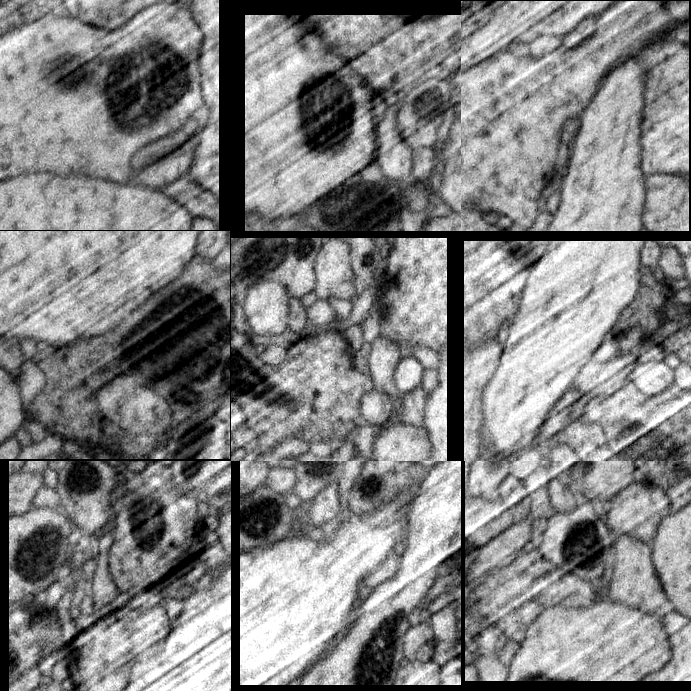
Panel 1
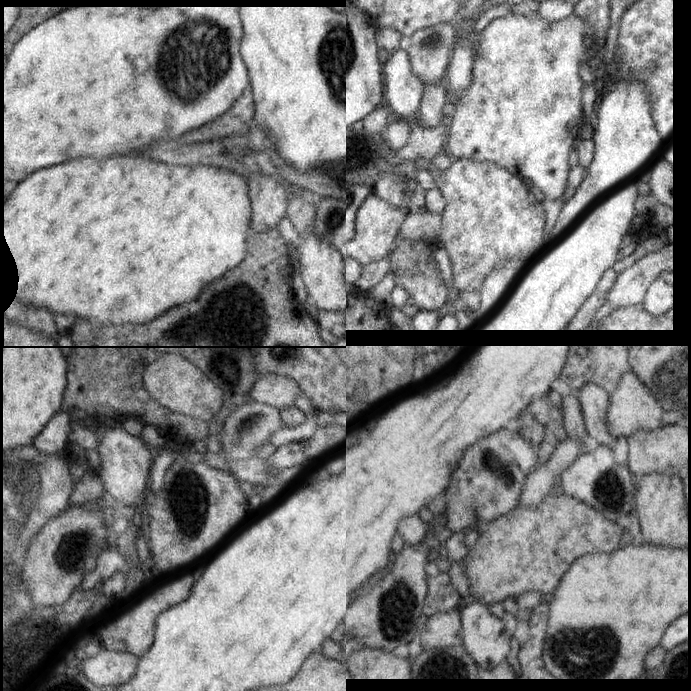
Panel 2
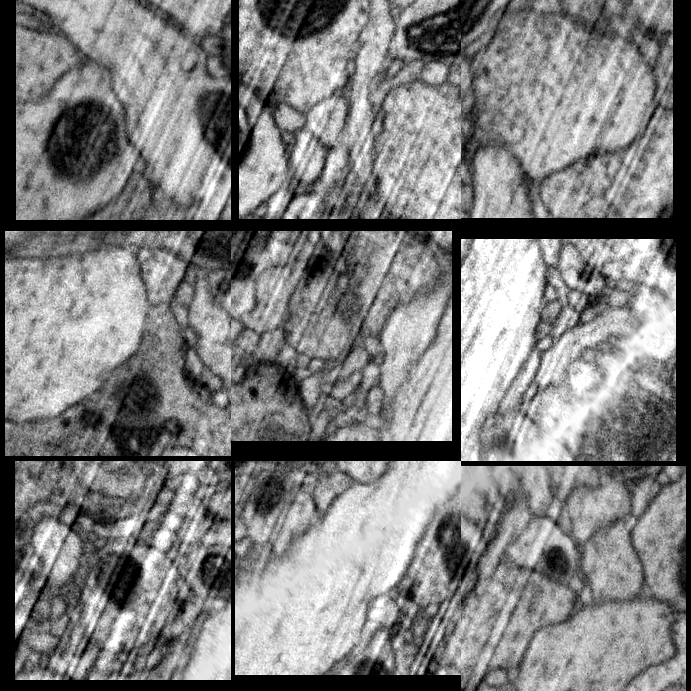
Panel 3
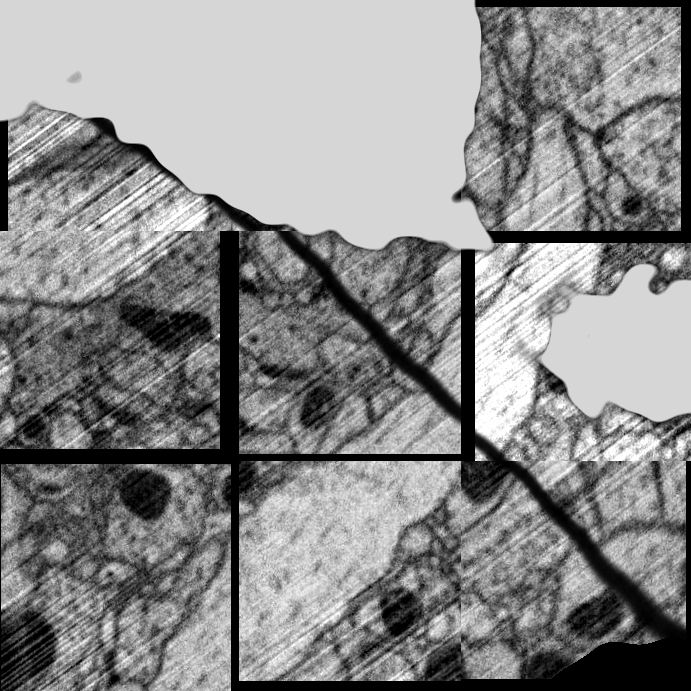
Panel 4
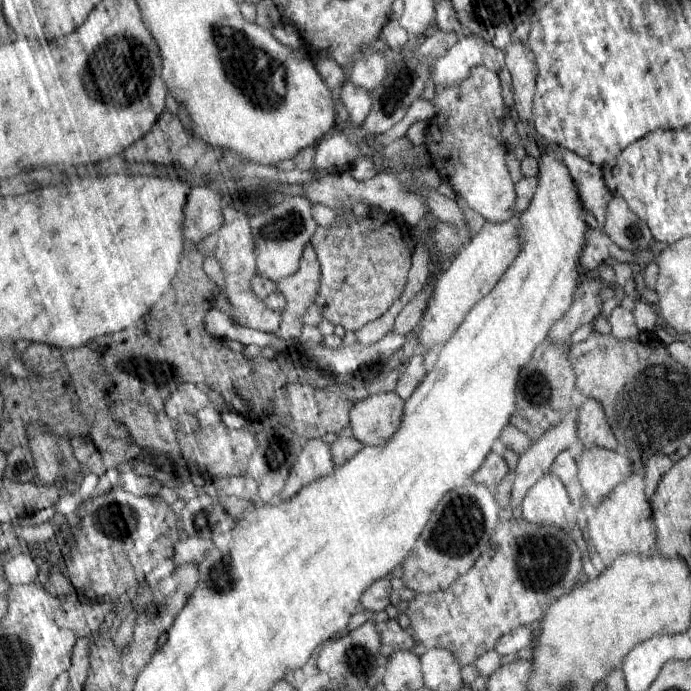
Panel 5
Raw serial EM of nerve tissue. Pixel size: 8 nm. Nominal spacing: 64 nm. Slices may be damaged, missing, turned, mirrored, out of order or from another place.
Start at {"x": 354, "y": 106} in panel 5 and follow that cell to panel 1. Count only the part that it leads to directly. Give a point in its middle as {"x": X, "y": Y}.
{"x": 394, "y": 156}

